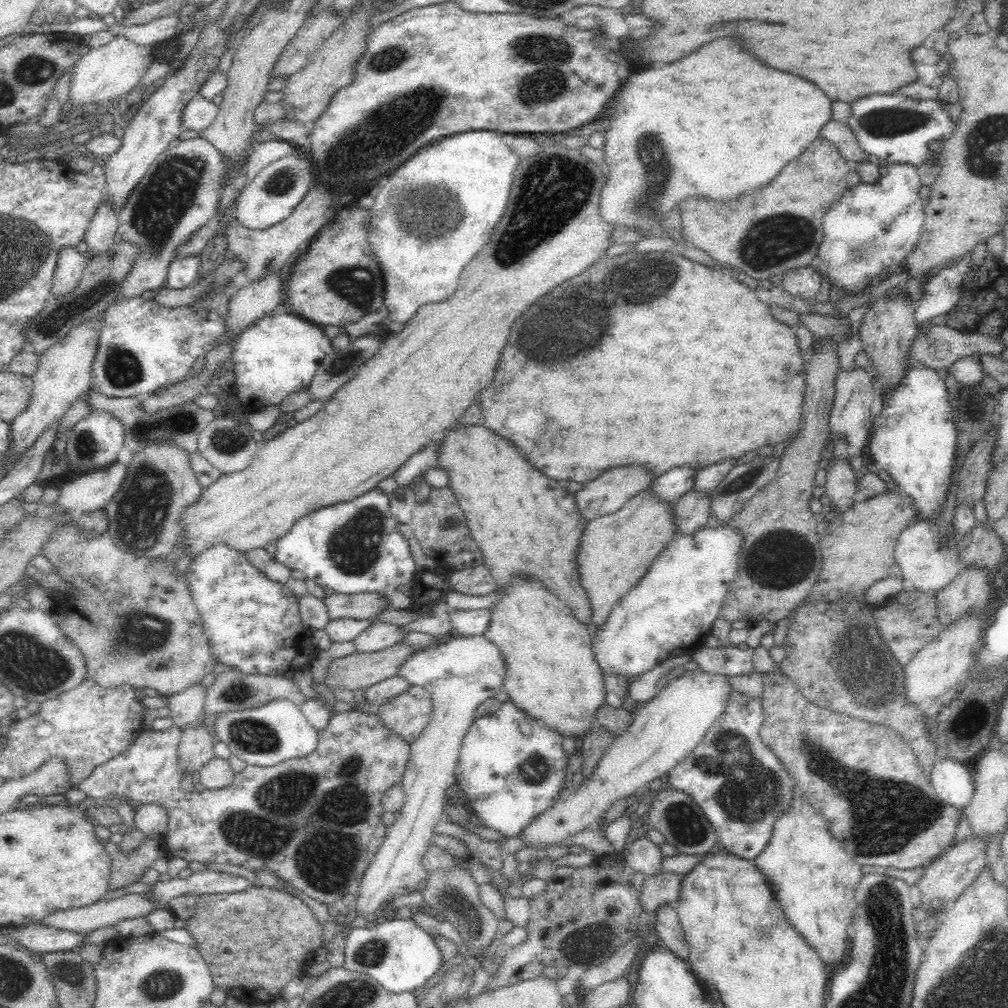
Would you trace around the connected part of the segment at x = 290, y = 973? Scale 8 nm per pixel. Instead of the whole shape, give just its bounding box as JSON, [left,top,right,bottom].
[185,887,322,1005]

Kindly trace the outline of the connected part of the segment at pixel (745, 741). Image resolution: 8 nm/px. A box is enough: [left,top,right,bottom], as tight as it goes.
[669,689,798,861]

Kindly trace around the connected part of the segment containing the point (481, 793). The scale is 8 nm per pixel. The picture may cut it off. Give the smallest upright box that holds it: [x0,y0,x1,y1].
[455,701,569,838]

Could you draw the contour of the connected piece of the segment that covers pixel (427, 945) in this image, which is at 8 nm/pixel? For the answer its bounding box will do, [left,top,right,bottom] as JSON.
[344,918,442,993]

